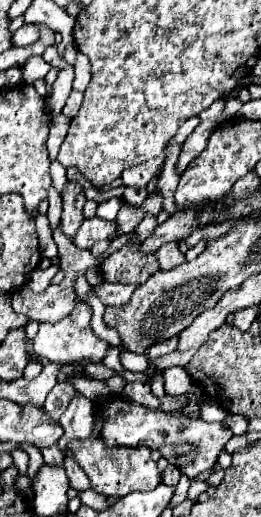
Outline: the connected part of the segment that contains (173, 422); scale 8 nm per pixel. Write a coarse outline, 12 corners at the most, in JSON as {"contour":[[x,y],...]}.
{"contour":[[98,403],[104,443],[146,445],[190,479],[232,437],[224,423]]}

